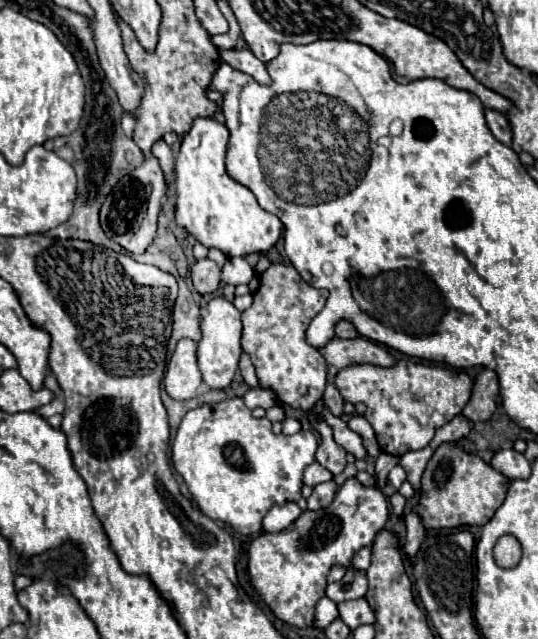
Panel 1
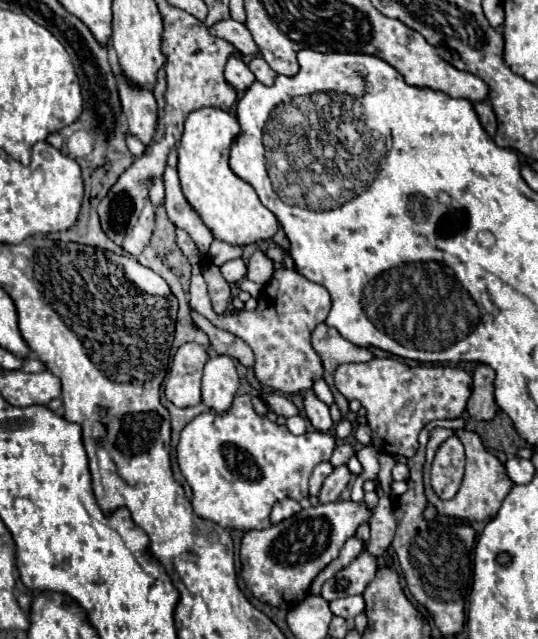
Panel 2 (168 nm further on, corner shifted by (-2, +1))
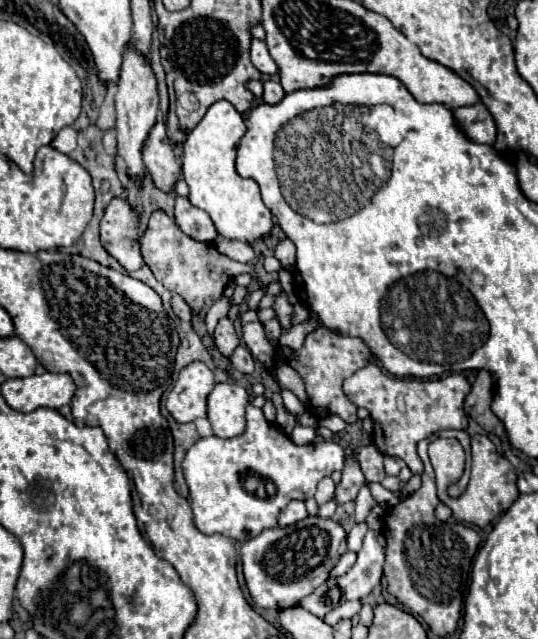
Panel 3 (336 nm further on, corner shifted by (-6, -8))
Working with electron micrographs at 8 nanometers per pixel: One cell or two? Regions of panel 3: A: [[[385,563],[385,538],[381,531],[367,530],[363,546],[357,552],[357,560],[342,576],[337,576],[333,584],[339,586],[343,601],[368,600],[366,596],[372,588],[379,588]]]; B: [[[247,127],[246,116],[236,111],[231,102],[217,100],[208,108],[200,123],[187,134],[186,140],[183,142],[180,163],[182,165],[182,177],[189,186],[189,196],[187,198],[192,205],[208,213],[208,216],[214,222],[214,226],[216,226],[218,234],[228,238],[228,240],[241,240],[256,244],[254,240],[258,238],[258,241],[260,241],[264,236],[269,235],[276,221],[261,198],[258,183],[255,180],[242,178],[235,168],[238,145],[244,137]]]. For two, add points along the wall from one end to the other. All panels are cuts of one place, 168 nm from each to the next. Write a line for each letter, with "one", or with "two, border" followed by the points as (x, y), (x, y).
A: one
B: one

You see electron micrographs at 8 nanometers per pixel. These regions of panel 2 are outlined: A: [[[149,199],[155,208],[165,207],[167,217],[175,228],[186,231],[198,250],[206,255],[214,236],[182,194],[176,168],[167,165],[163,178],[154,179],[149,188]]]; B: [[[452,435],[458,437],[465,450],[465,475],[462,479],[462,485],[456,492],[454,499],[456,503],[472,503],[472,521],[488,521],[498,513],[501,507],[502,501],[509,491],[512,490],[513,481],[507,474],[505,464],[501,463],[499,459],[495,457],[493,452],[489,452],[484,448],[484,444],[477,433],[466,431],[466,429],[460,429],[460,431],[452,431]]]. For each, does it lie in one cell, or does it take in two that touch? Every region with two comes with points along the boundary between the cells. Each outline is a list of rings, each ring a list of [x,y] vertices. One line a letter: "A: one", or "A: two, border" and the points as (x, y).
A: two, border (163, 178), (164, 192), (163, 205)
B: one

